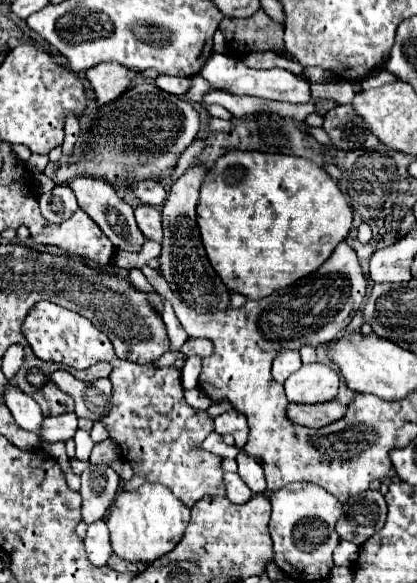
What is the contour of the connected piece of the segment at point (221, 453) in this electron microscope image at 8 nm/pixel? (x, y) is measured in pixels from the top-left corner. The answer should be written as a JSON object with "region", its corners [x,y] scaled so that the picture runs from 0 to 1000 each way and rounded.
{"region":[[[508,739],[508,743],[489,753],[484,767],[489,767],[494,774],[523,780],[523,784],[566,784],[566,780],[571,780],[571,770],[542,763],[542,760],[532,756],[532,750],[528,750],[518,739]]]}

